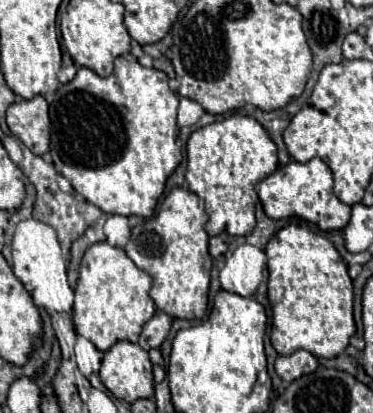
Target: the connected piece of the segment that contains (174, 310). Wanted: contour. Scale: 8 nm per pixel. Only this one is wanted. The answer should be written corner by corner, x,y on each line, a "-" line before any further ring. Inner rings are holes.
173,188
155,216
131,230
131,238
125,246
127,256
135,266
153,278
151,298
155,306
171,318
197,320
205,316
205,294
209,292
209,236
205,232
207,212
203,200
187,188

